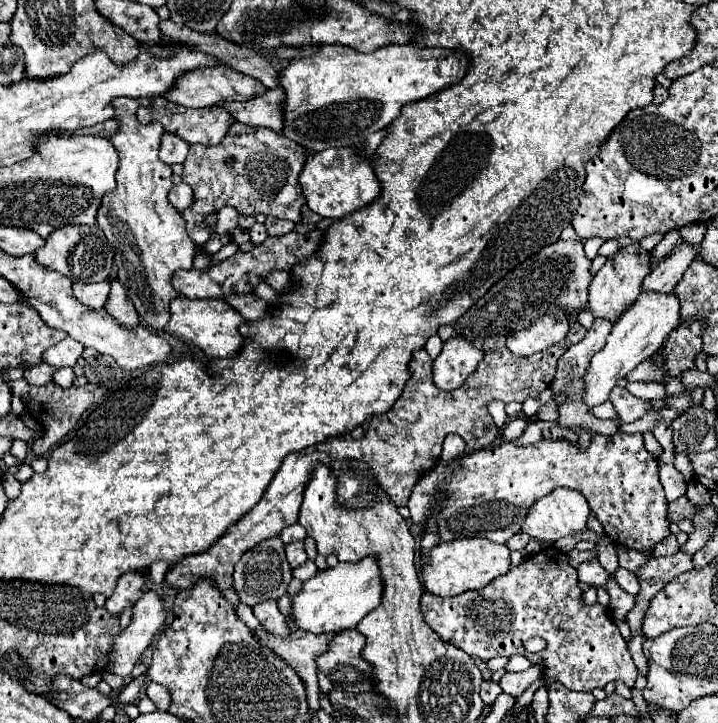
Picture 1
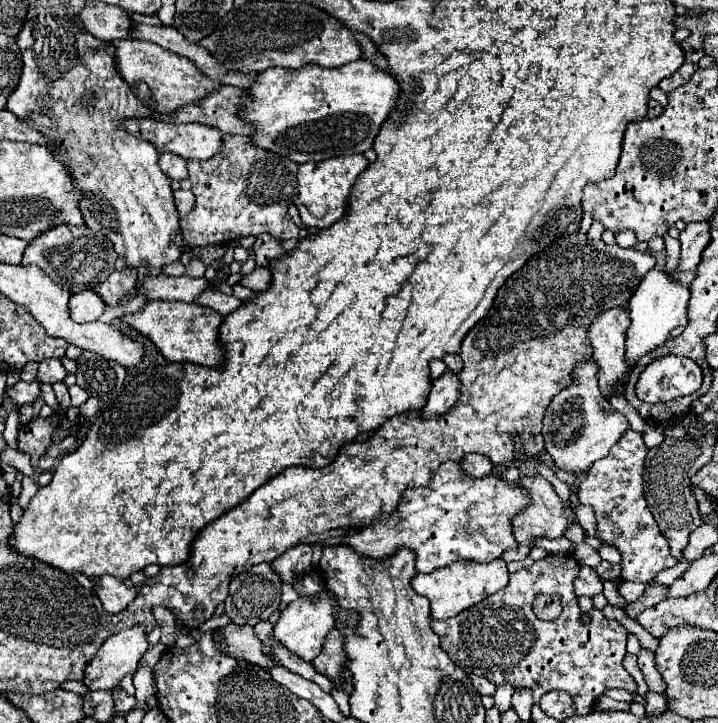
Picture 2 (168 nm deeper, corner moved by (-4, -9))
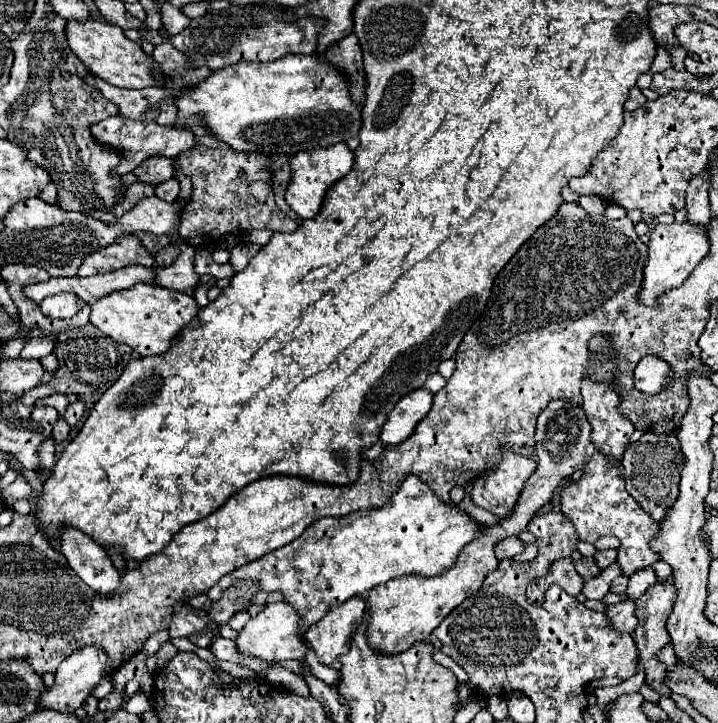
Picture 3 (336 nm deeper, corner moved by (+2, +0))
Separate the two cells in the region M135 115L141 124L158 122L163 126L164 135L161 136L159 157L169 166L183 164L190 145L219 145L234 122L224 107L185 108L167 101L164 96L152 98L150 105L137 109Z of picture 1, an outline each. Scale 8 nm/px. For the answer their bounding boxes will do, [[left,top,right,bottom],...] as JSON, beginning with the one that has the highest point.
[[135,96,234,145],[159,132,190,166]]

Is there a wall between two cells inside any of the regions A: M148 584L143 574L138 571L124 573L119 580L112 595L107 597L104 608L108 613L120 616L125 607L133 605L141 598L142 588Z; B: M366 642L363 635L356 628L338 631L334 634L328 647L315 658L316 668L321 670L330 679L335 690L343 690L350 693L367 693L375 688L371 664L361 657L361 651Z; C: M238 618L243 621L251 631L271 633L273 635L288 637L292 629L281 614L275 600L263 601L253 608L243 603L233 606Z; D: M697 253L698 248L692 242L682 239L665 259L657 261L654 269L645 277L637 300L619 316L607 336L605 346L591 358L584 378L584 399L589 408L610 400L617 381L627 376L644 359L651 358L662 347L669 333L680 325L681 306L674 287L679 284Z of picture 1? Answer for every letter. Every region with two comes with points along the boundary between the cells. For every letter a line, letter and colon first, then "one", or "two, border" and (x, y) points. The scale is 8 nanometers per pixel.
A: one
B: one
C: two, border (252, 608), (253, 615), (269, 632)
D: two, border (642, 290), (658, 290), (673, 292)

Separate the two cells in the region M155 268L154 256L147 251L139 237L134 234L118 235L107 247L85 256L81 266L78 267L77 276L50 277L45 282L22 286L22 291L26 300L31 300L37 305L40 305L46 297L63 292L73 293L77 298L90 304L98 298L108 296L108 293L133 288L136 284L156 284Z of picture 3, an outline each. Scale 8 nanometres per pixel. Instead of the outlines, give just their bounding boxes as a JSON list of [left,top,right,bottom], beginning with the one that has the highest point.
[[77,234,156,277],[22,265,156,305]]

